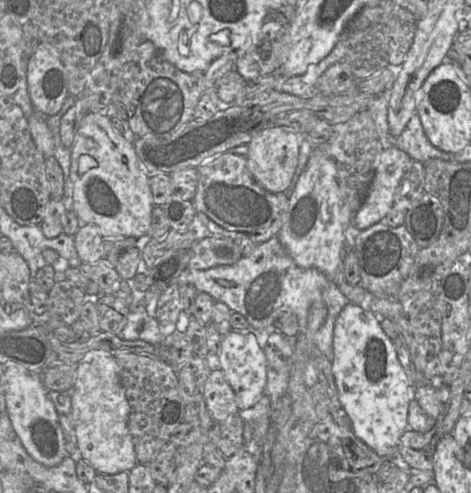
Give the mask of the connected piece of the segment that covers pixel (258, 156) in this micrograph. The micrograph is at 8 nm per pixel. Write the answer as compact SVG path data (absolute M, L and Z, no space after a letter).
M267 127L255 135L248 144L247 168L252 177L271 193L284 193L289 187L298 165L298 135L281 127Z

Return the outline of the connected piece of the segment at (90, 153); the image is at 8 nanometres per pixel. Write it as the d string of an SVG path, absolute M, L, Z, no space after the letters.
M89 112L81 121L71 146L70 179L73 184L72 210L81 223L96 225L103 238L136 238L140 243L149 236L154 202L150 175L142 167L133 144L111 124L109 117Z

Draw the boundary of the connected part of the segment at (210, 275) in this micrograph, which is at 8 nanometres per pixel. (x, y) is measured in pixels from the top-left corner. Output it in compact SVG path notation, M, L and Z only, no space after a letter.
M278 236L258 244L249 256L242 257L232 266L217 266L207 270L187 267L180 274L177 284L193 285L198 292L207 293L215 301L223 302L233 312L243 315L255 331L271 329L279 312L291 311L298 319L299 332L306 333L311 304L315 300L323 300L327 316L314 336L314 344L330 361L333 359L335 322L349 300L338 286L319 270L297 266Z

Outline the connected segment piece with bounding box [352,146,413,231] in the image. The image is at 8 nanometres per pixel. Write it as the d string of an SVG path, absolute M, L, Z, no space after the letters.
M386 146L377 158L377 167L367 196L353 216L352 225L362 231L380 223L393 207L396 188L413 159L395 146Z

